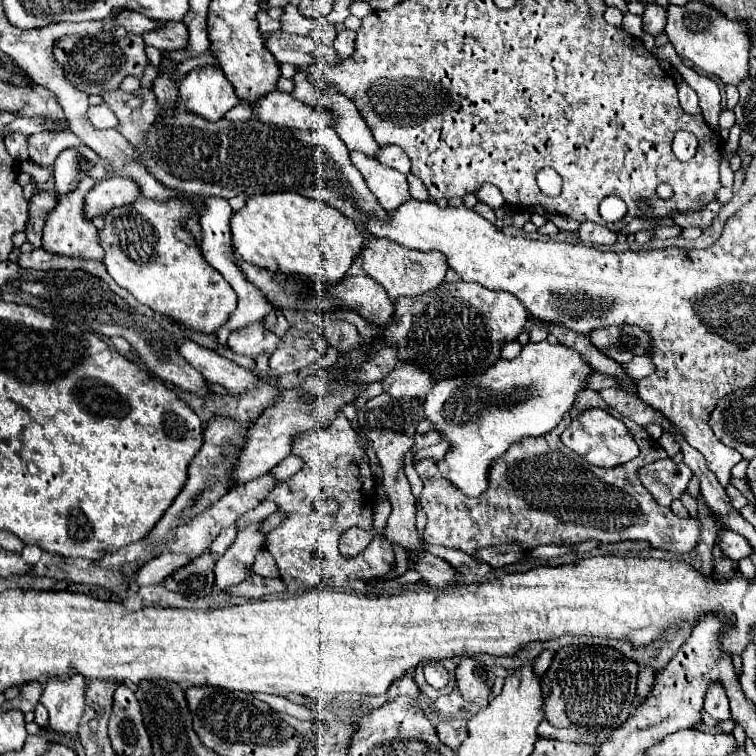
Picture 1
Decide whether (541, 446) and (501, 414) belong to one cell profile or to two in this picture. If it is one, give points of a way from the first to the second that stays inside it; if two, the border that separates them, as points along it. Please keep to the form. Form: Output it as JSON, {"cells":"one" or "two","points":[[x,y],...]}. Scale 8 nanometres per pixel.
{"cells":"two","points":[[505,453],[509,446],[512,446],[515,442],[520,442],[526,437],[542,436],[559,425]]}

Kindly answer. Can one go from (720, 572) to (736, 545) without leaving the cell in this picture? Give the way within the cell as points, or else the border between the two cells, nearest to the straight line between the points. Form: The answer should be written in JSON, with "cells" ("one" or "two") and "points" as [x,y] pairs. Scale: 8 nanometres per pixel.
{"cells":"two","points":[[717,544],[720,545],[722,553],[727,558],[730,558],[730,561],[735,561],[737,563]]}

